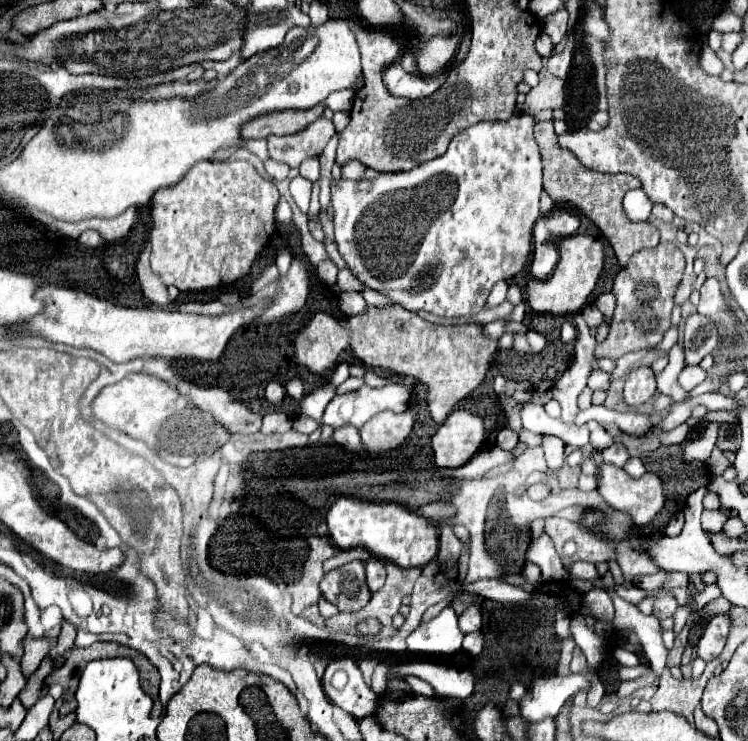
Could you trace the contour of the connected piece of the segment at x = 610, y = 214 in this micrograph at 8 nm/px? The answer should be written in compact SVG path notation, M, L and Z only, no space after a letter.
M537 122L535 124L535 140L541 150L543 160L543 186L551 194L555 204L571 204L583 214L587 214L599 230L605 234L609 244L615 250L615 256L621 266L629 262L629 258L641 248L653 248L659 244L659 230L651 222L631 222L623 210L623 196L627 190L641 188L641 182L629 174L601 174L581 166L579 158L557 146L553 122Z

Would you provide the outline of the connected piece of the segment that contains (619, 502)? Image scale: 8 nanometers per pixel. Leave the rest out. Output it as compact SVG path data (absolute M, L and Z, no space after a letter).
M609 464L601 468L599 494L615 510L629 512L637 526L649 524L665 504L663 486L655 472L647 472L647 476L637 480L625 470Z

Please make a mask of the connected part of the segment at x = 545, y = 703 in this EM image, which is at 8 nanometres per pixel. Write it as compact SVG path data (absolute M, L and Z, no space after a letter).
M585 672L569 674L569 676L545 675L533 681L527 688L525 698L521 700L521 716L529 722L539 722L543 718L555 718L567 698L577 692L589 692L591 680Z

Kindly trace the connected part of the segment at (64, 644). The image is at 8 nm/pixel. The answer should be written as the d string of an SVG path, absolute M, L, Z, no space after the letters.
M63 622L61 634L59 634L59 638L57 638L57 644L55 644L55 648L51 650L51 654L49 654L55 662L59 662L59 660L63 658L63 654L73 648L75 634L77 634L77 632L75 632L75 626L71 626L71 622Z

